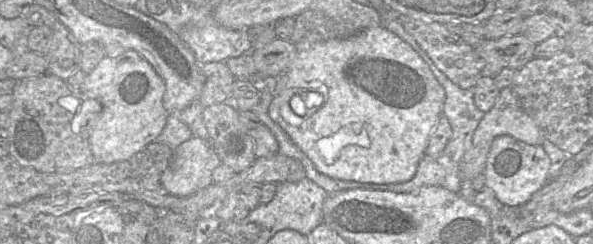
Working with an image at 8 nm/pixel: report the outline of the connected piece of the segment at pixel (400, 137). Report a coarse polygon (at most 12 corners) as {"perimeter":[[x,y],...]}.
{"perimeter":[[383,26],[298,51],[268,115],[338,180],[411,180],[443,114]]}

